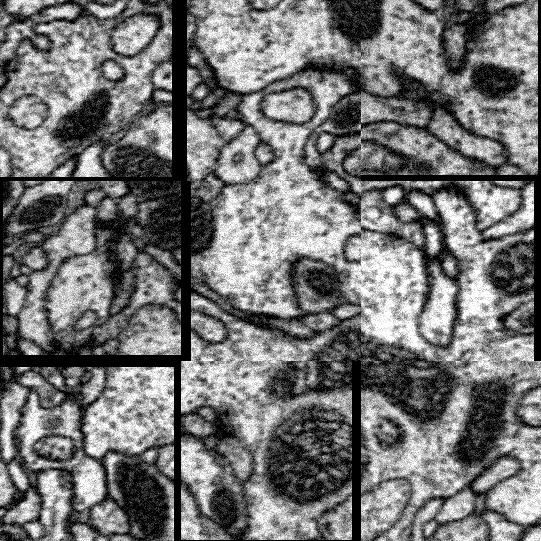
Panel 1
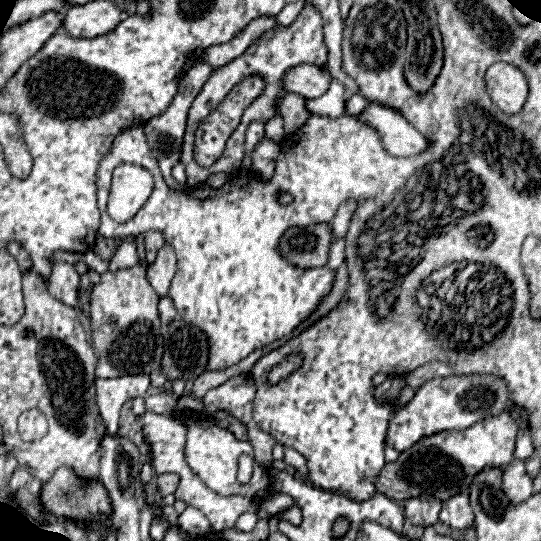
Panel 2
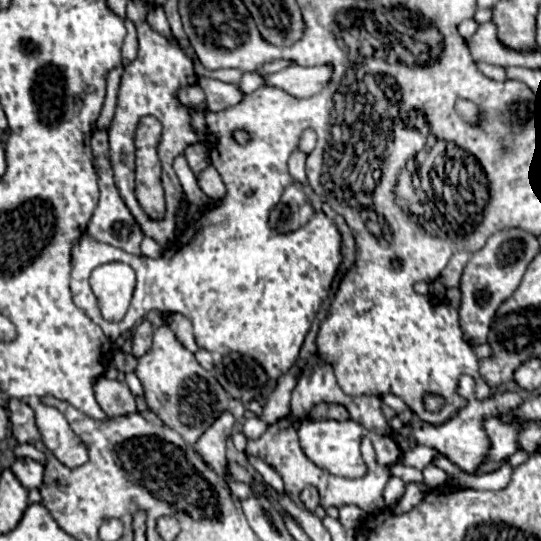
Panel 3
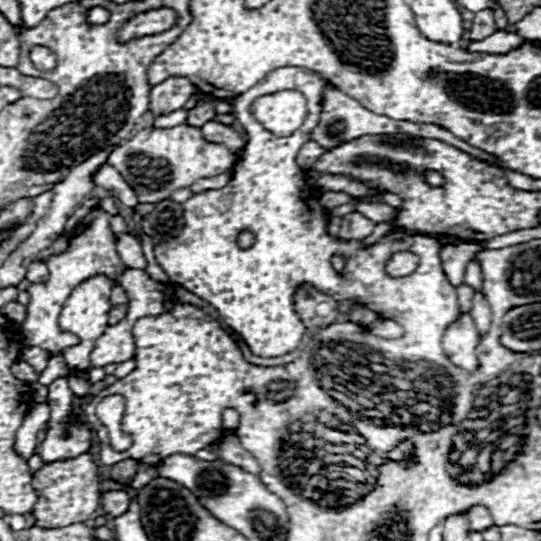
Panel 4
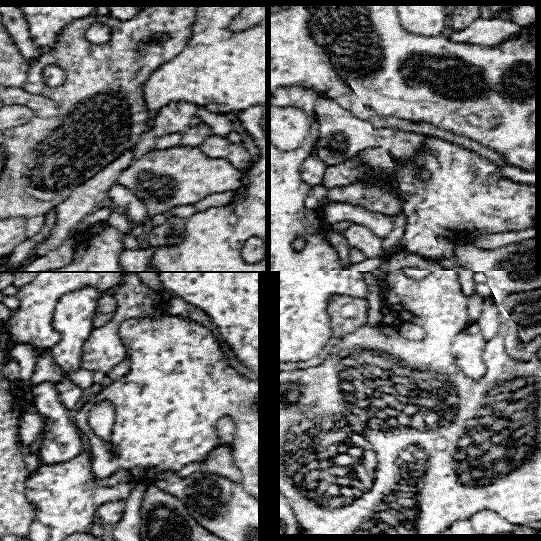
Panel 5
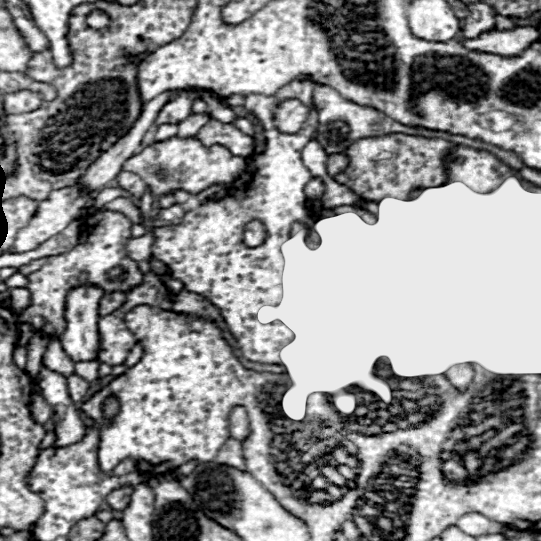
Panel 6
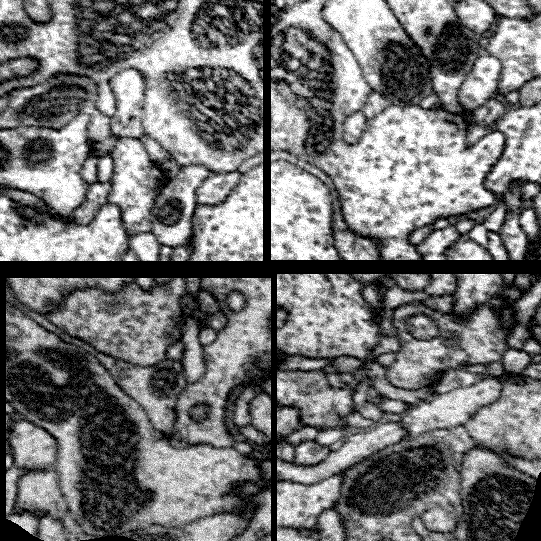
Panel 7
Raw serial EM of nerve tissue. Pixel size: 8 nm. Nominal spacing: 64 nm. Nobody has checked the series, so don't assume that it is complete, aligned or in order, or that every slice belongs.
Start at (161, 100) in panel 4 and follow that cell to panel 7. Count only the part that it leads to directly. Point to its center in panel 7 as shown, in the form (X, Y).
(307, 451)

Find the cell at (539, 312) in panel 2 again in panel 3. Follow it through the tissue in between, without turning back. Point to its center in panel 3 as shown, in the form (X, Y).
(473, 114)

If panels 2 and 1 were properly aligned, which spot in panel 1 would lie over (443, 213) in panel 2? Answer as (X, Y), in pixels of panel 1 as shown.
(397, 395)

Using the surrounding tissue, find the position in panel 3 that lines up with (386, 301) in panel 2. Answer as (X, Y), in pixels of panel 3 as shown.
(378, 221)

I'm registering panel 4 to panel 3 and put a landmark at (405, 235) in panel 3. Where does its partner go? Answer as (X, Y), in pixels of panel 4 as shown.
(279, 413)

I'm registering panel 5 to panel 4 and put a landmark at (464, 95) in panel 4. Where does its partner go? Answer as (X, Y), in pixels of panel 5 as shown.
(448, 84)

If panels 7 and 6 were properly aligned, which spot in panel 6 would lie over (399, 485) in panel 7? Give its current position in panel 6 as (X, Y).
(79, 120)

